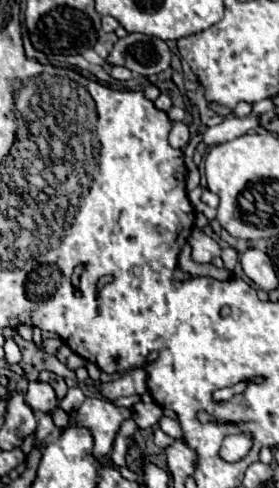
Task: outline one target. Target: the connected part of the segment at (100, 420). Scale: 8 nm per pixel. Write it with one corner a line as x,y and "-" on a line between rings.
88,397
82,407
76,411
76,425
92,433
94,449
92,455
98,463
112,451
114,437
120,425
132,417
132,411
126,407
114,407
108,399

